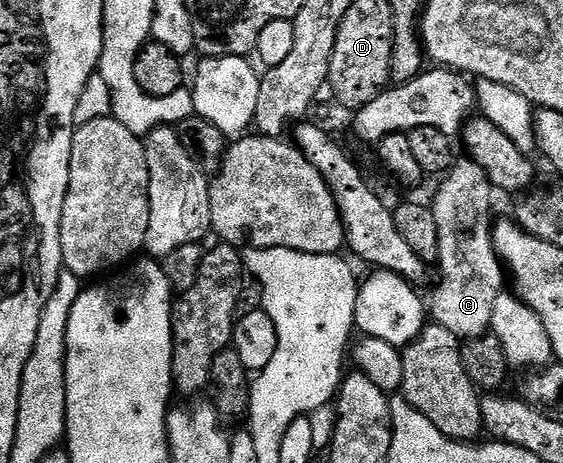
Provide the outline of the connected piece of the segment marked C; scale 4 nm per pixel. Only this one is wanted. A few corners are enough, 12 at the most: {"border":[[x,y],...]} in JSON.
{"border":[[462,157],[441,176],[438,288],[459,341],[490,331],[503,294],[496,189]]}

